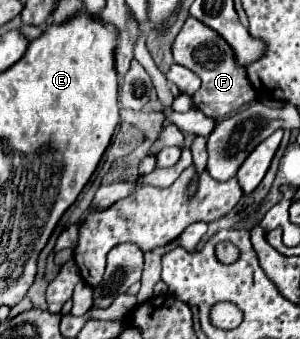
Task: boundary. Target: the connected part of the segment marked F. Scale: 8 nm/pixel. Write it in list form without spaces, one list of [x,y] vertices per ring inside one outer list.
[[[188,17],[180,33],[176,35],[172,43],[172,55],[174,63],[192,69],[202,79],[202,87],[194,93],[194,105],[212,119],[222,119],[224,115],[240,109],[242,105],[256,99],[256,91],[250,85],[250,79],[246,77],[244,69],[236,65],[234,51],[218,33],[214,33],[210,27],[200,23],[194,17]]]

